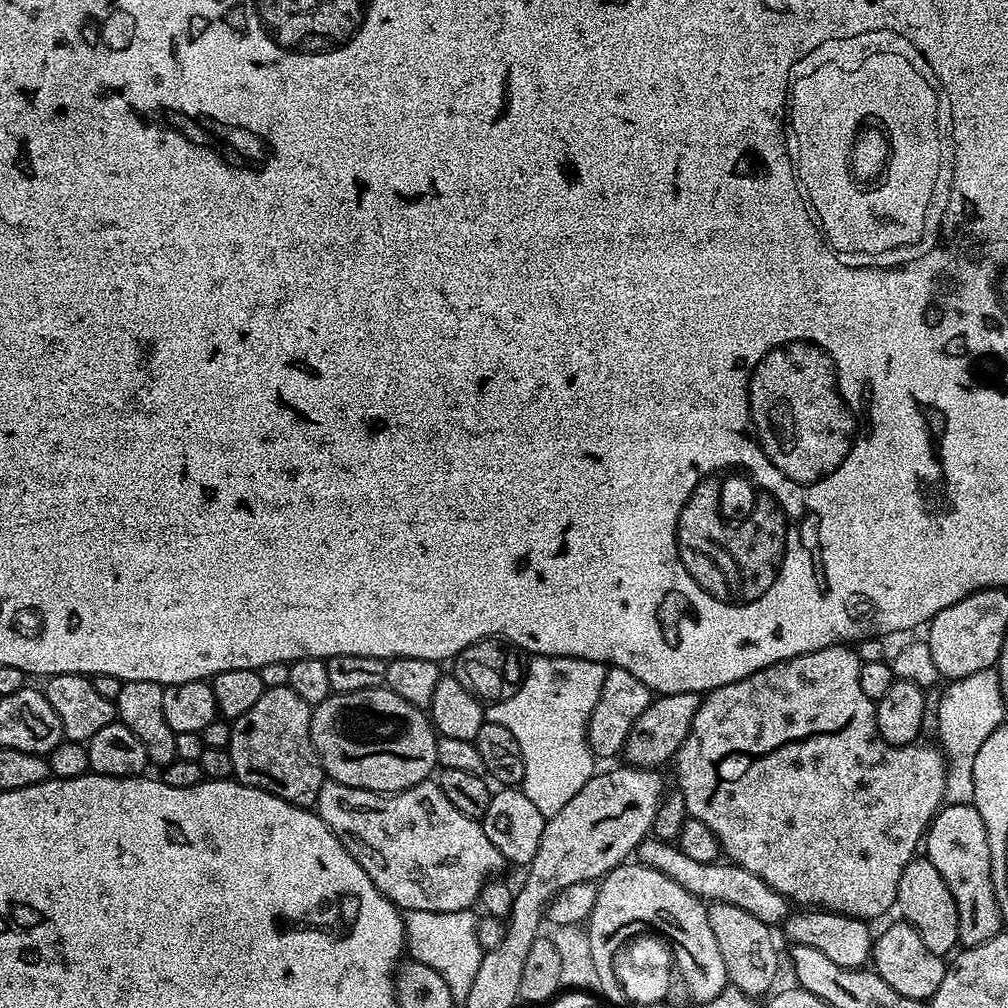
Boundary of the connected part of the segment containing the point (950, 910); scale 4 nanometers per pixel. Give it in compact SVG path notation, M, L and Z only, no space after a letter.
M917 855L902 870L902 878L898 878L896 902L898 912L904 915L901 917L918 930L918 938L922 938L926 950L936 956L947 957L960 944L958 906L954 902L954 894L950 894L950 886L946 886L942 874L938 874L934 862L930 862L927 855Z

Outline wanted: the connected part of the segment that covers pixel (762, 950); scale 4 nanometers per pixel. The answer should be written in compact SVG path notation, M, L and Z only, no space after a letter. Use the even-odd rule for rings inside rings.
M712 902L707 905L707 910L710 930L714 930L714 938L718 938L718 950L722 950L722 959L726 961L730 984L753 998L760 998L763 992L771 993L772 983L780 972L780 956L776 953L773 929L738 906Z

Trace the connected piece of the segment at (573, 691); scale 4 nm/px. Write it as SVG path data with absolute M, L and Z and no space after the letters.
M532 656L524 670L524 681L515 694L484 709L487 723L506 726L506 730L514 734L524 763L522 791L546 818L558 814L558 810L562 810L562 806L566 806L566 802L570 802L570 798L574 798L574 794L578 794L578 790L582 790L585 782L597 771L597 757L588 749L588 723L594 714L594 706L598 706L598 694L602 694L602 682L606 682L607 673L605 665L586 658Z

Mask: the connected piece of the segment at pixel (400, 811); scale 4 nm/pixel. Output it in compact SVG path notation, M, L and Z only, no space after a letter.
M325 779L322 790L318 790L318 798L314 808L318 815L326 822L329 830L342 842L344 849L358 862L358 866L362 866L362 870L366 870L366 874L370 874L370 882L374 882L374 886L378 886L380 893L405 913L417 912L418 910L453 912L463 908L471 909L479 901L480 892L490 878L500 874L498 872L506 868L504 856L498 854L498 846L494 846L494 842L490 842L490 838L486 838L483 823L477 817L462 814L462 810L458 810L454 806L454 802L450 802L450 798L446 798L446 794L442 794L439 783L433 782L431 779L422 781L418 786L410 786L406 790L391 794L367 792L361 788L351 788L345 784L340 784L337 780Z

